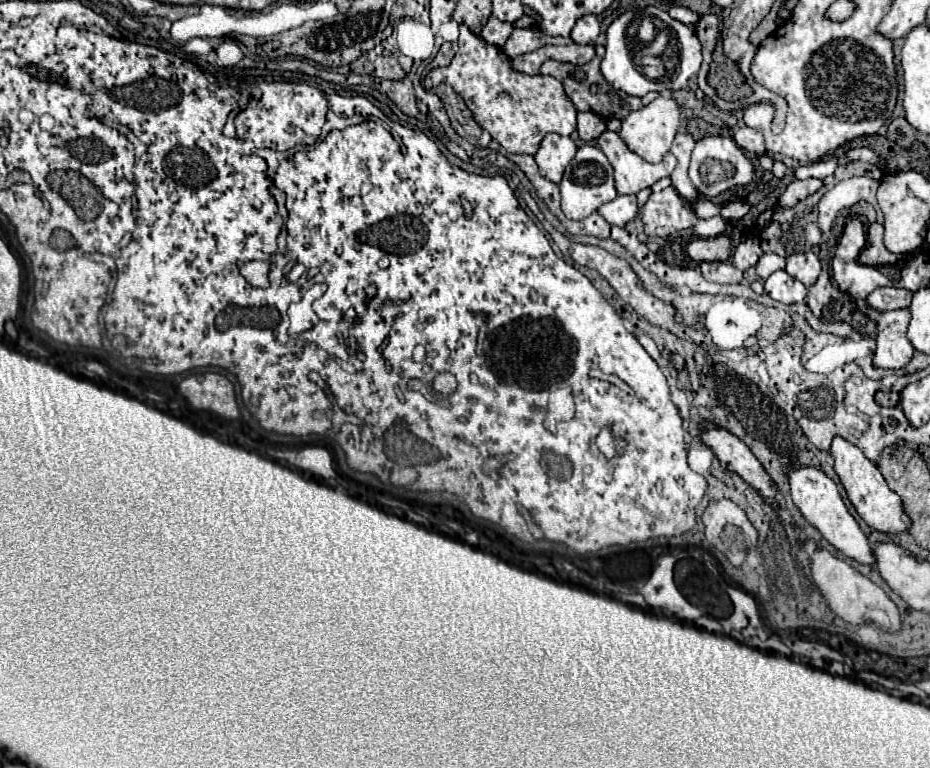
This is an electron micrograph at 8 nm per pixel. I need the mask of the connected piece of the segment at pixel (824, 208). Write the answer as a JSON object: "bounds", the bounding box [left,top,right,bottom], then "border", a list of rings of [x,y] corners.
{"bounds":[819,176,883,232],"border":[[[853,176],[847,180],[841,180],[835,188],[831,188],[819,202],[819,230],[821,232],[829,232],[831,224],[835,222],[835,216],[839,210],[849,208],[853,204],[857,204],[859,200],[869,202],[875,208],[877,213],[877,222],[883,224],[883,214],[879,210],[876,200],[876,192],[879,188],[879,182],[868,176]]]}

